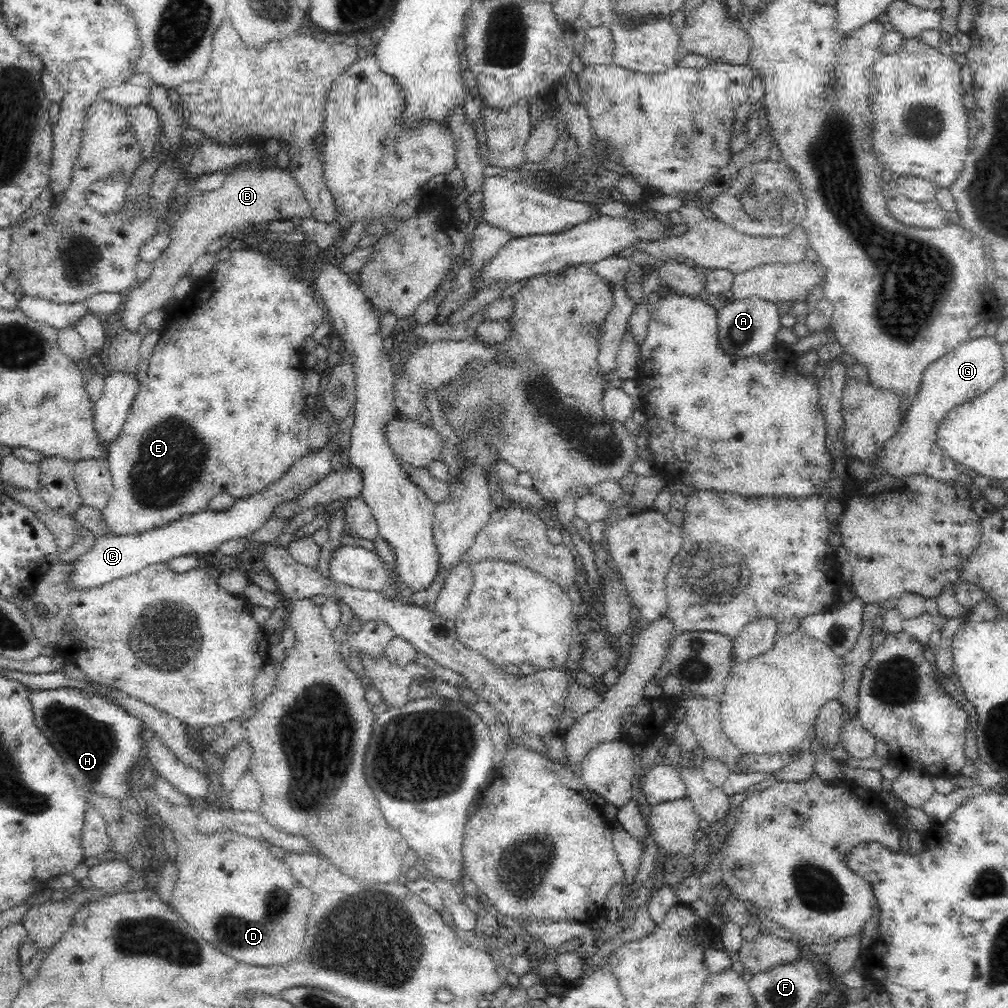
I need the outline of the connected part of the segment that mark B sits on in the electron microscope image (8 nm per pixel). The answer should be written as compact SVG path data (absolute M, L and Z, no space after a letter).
M248 164L236 165L229 174L226 175L223 185L213 191L202 192L196 188L192 188L188 197L189 201L184 206L174 222L174 227L169 233L170 242L166 250L152 263L152 271L146 281L138 283L134 288L127 292L127 298L124 302L124 310L120 316L120 324L125 332L134 332L138 334L140 326L144 322L147 314L154 309L163 309L163 304L169 298L174 299L173 290L178 281L188 272L190 265L199 257L207 253L209 244L224 236L240 234L248 229L252 230L252 226L262 225L270 221L294 221L299 223L300 220L311 218L311 208L303 190L300 186L296 186L291 174L282 169L258 170L248 168Z

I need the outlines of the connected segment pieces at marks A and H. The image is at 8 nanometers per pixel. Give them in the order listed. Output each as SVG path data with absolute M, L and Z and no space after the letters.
M755 296L744 300L733 299L717 312L718 348L730 358L764 354L775 346L776 334L782 328L779 318L774 302L760 300Z
M61 686L52 690L27 687L27 694L30 705L32 705L35 727L40 730L48 744L61 756L65 769L73 778L74 784L81 791L96 791L96 793L120 800L124 798L129 793L126 777L127 780L130 780L130 768L134 766L134 762L140 756L146 754L139 737L139 726L142 725L142 722L129 715L114 702L99 696L88 696L77 687Z

